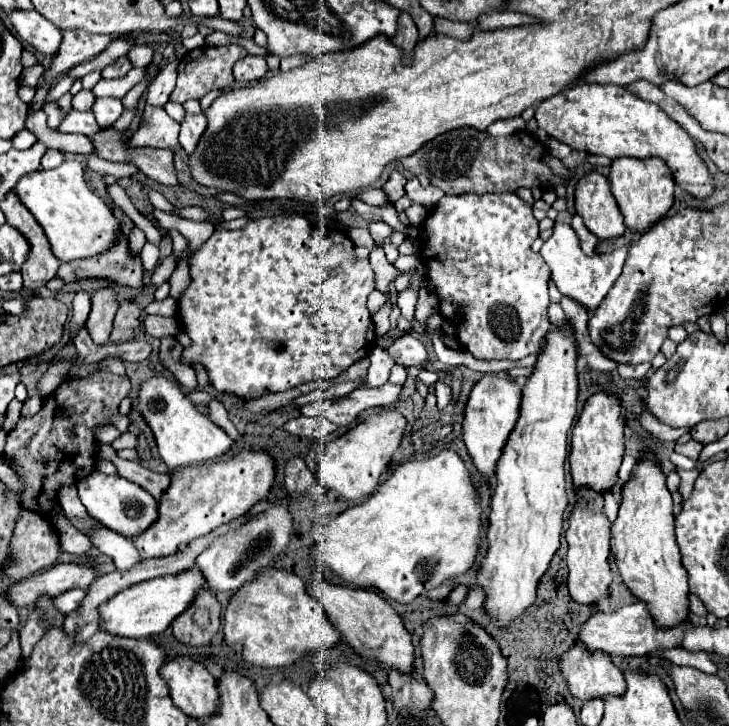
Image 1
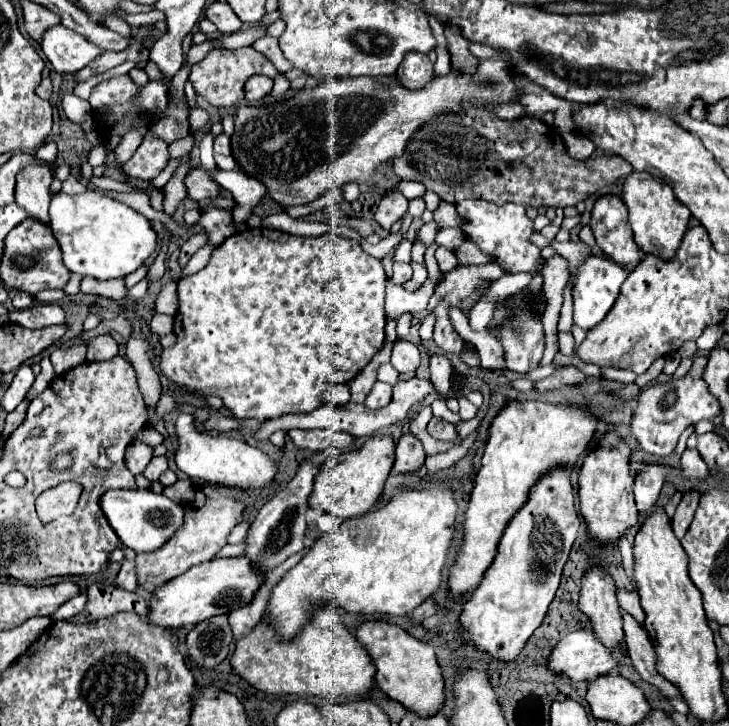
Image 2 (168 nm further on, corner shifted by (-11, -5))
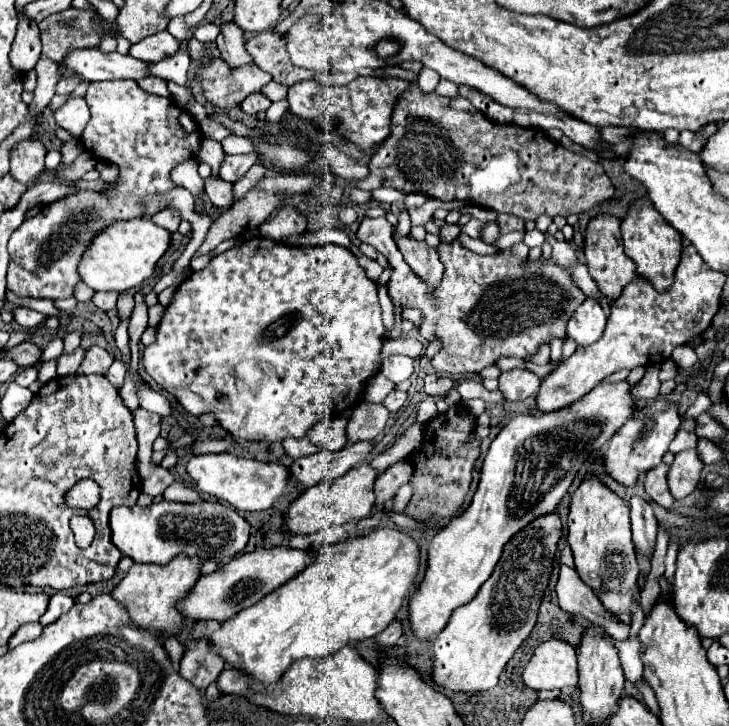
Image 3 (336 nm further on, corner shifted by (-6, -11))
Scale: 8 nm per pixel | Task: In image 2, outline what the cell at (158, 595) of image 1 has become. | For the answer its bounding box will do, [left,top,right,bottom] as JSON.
[145,558,263,628]

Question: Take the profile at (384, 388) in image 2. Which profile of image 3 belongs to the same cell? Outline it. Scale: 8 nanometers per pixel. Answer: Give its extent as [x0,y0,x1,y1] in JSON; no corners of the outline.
[346,402,388,444]

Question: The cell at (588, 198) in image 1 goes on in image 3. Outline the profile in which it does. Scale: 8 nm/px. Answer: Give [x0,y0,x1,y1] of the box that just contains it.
[584,214,636,302]

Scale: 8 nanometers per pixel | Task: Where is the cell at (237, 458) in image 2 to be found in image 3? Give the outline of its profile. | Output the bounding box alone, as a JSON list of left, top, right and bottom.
[188,452,292,512]

